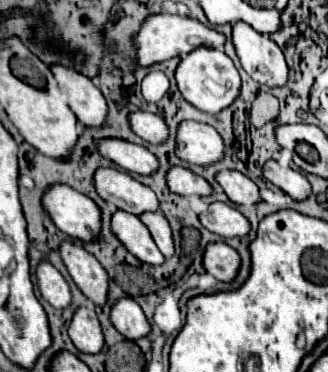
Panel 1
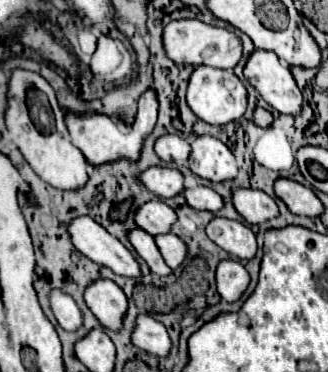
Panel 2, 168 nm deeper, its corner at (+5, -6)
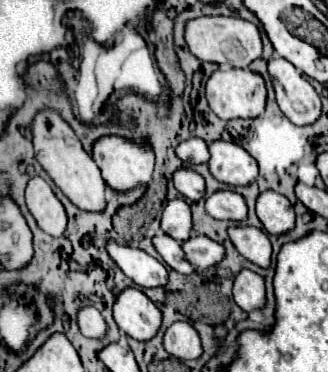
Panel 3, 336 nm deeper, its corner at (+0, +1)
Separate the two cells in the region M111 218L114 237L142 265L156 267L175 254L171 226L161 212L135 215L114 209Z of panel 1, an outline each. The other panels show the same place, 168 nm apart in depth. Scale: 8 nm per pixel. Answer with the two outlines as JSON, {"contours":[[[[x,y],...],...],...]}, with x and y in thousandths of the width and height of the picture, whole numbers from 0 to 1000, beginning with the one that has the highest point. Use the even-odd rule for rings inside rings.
{"contours":[[[[348,562],[341,573],[341,624],[378,667],[430,702],[433,712],[466,710],[466,718],[503,702],[494,677],[470,653],[451,613],[427,597],[421,578],[381,565]]],[[[485,567],[418,575],[427,597],[451,613],[470,653],[482,661],[503,696],[518,694],[530,677],[530,651],[518,599]]]]}

